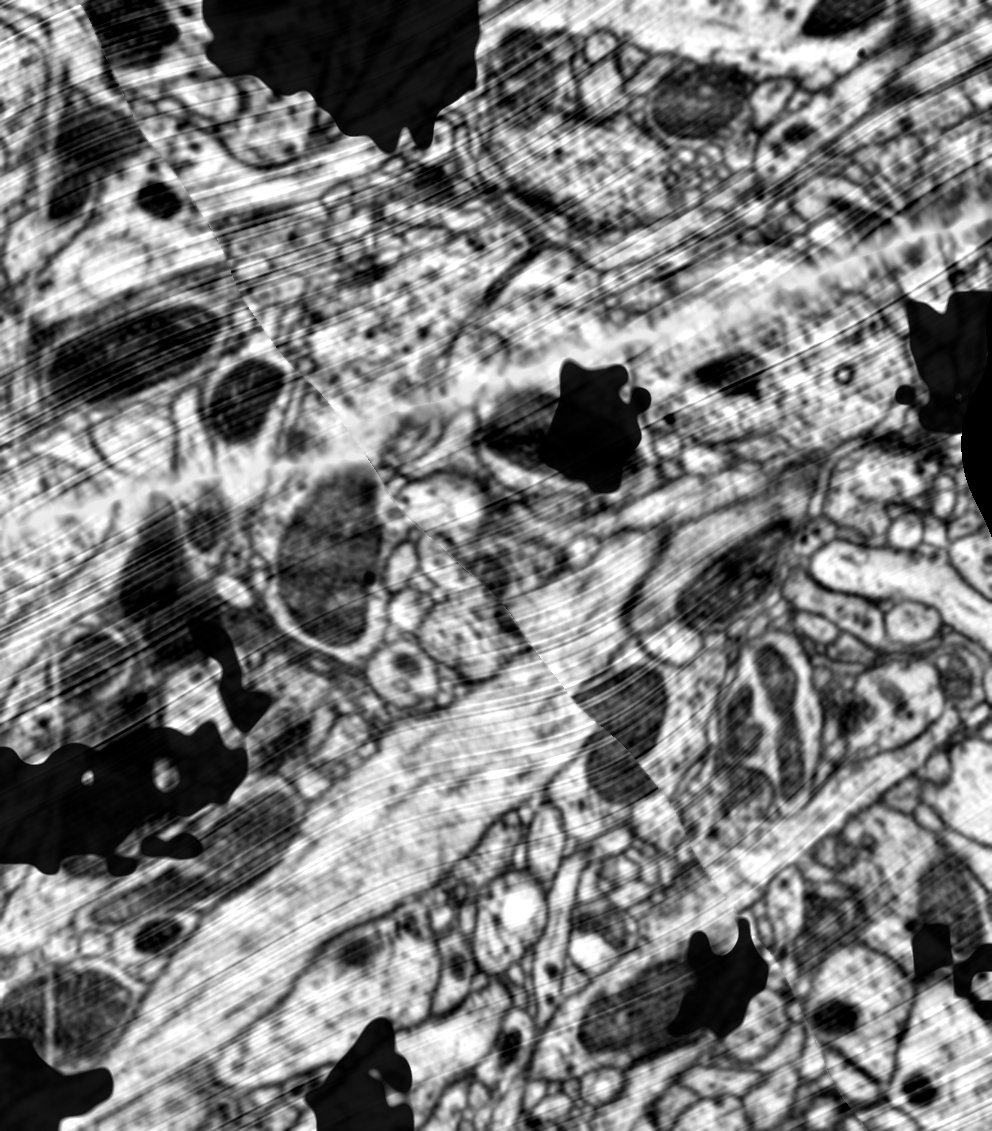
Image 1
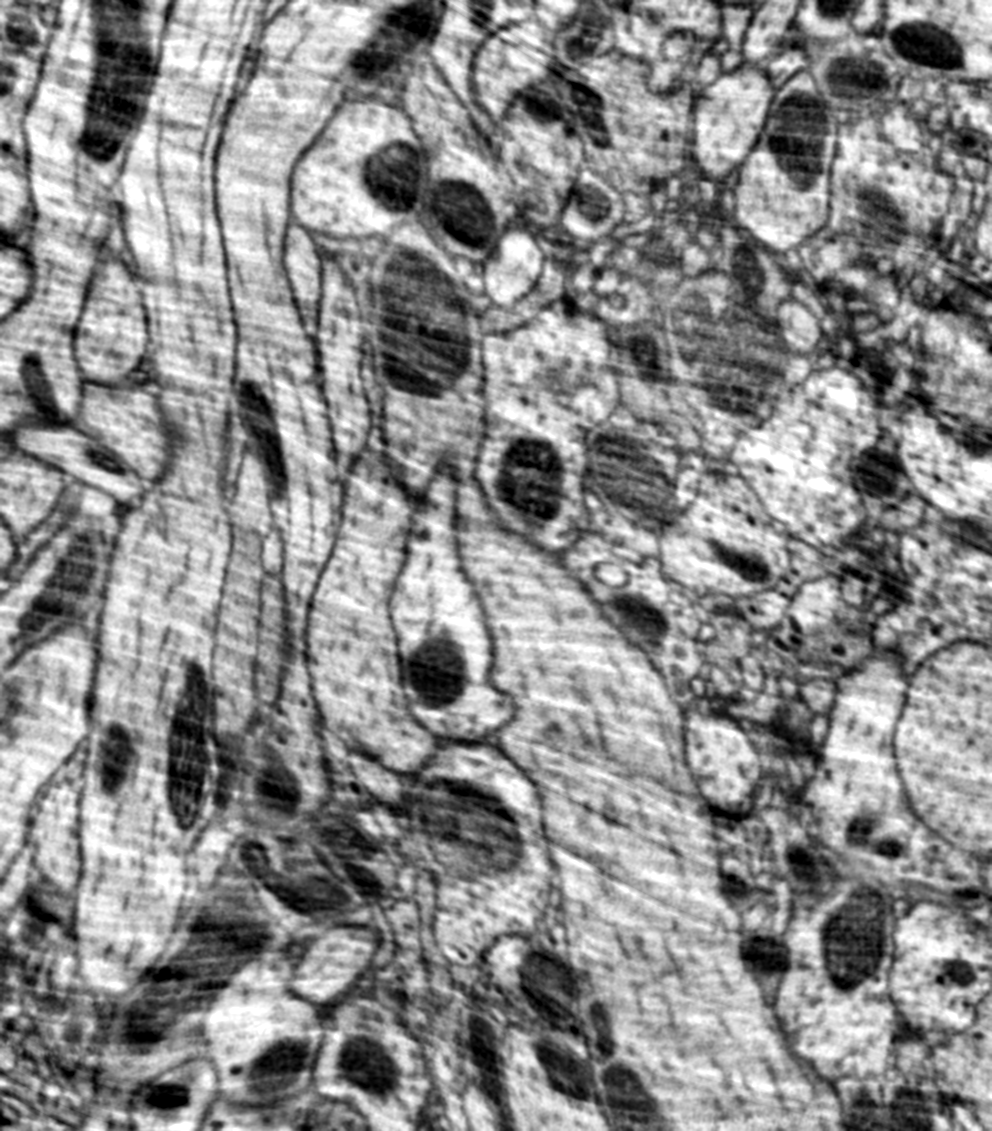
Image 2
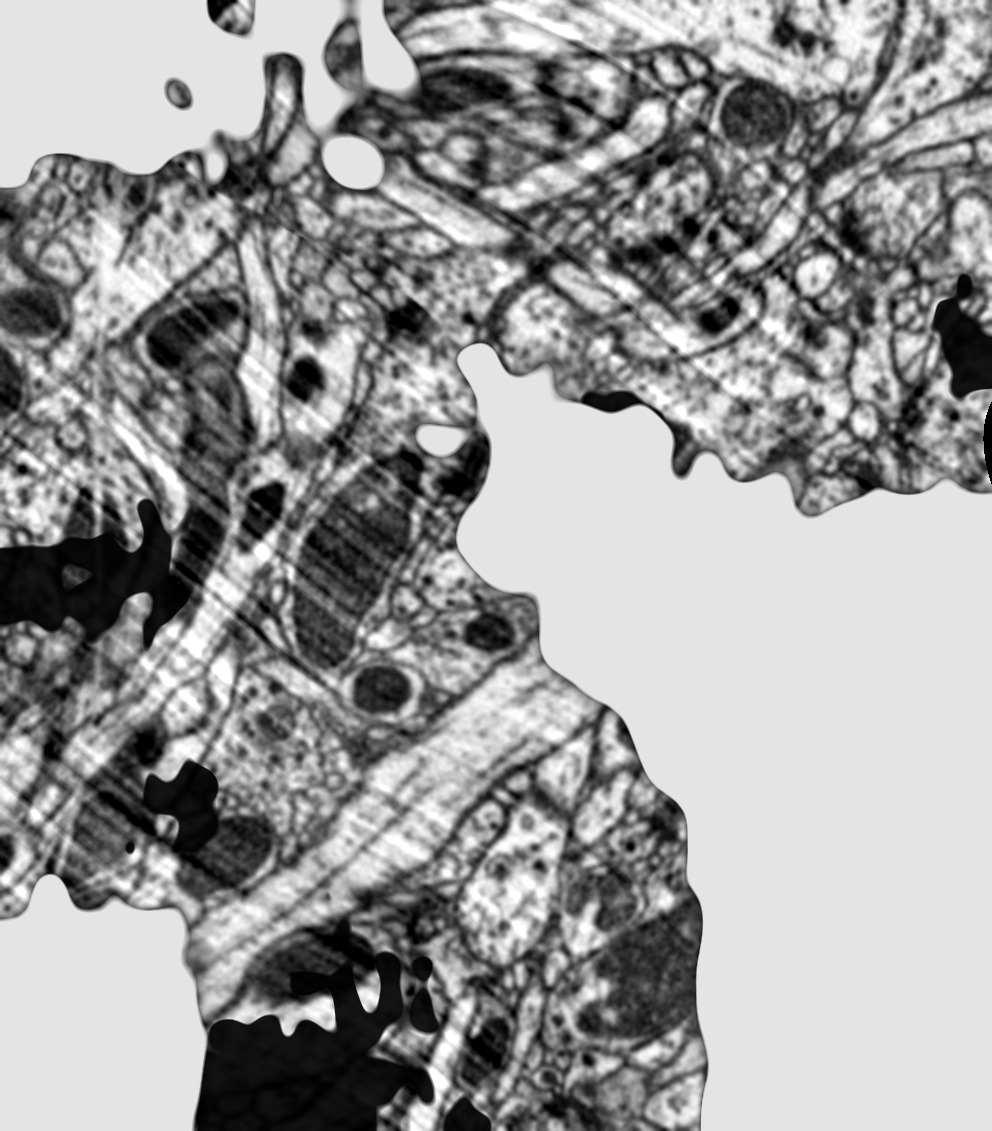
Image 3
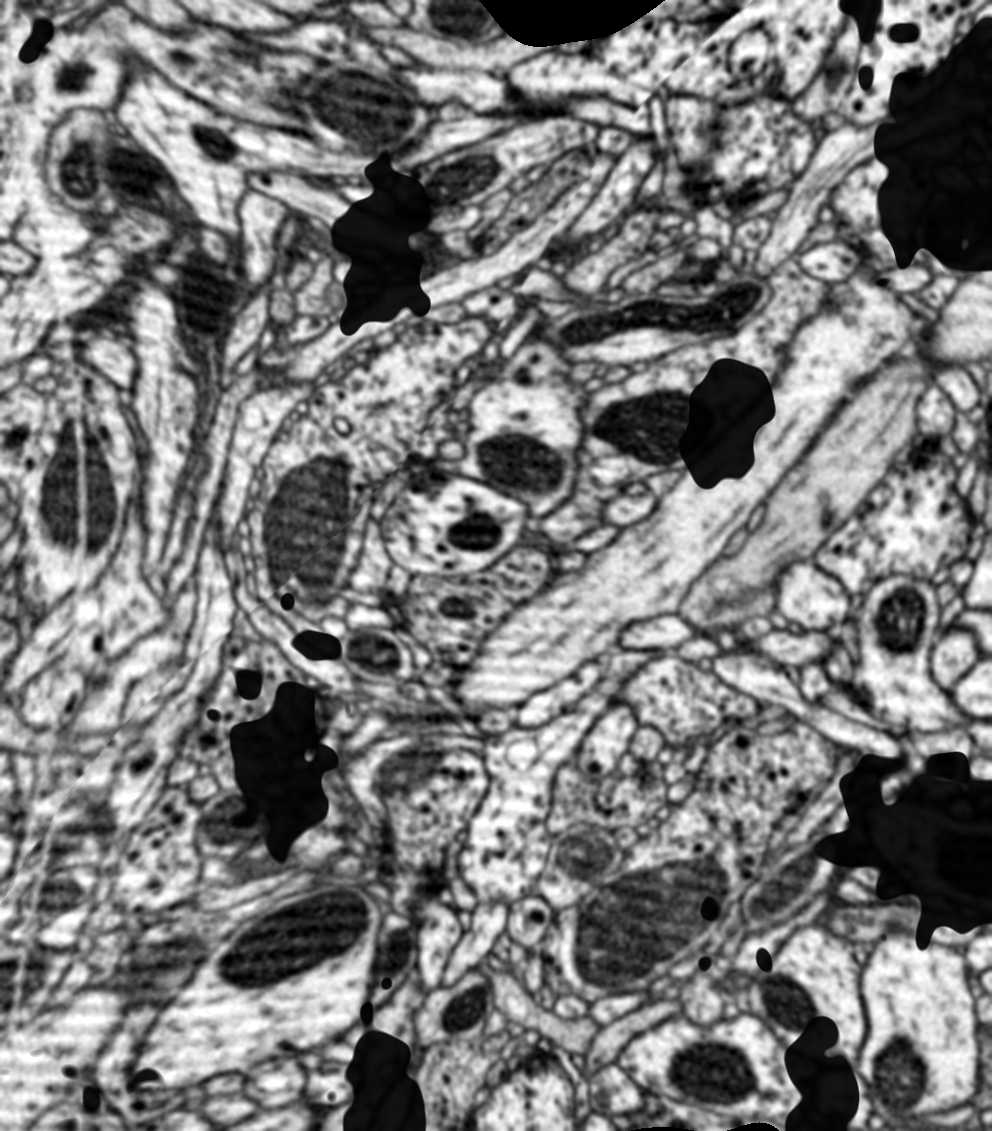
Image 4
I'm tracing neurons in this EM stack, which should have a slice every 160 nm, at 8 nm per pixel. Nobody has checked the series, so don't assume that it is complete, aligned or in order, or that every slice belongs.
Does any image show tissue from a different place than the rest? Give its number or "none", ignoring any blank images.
2

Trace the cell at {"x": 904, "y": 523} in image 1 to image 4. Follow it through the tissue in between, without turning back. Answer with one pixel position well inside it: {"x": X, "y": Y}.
{"x": 895, "y": 622}

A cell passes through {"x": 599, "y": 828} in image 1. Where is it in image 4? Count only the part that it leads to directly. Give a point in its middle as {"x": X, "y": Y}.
{"x": 671, "y": 695}

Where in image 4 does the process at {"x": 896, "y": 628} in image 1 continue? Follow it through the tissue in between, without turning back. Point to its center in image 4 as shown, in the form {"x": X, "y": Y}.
{"x": 953, "y": 655}

